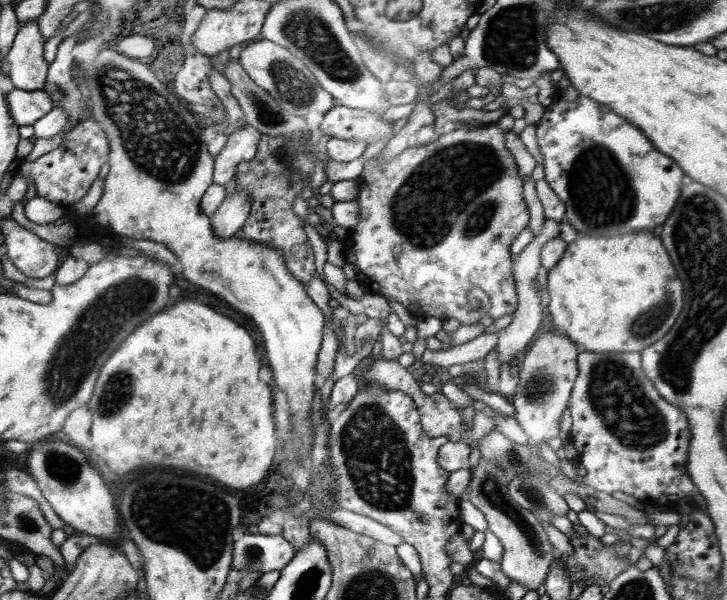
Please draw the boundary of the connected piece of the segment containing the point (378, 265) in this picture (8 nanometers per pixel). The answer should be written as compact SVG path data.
M475 122L460 124L450 133L436 137L427 145L413 143L408 149L402 151L390 160L382 159L382 153L364 163L362 175L356 180L359 188L359 221L356 226L343 233L346 263L355 270L355 279L364 290L379 294L386 298L395 298L407 311L418 320L428 316L435 316L440 320L455 318L462 325L477 324L481 313L470 305L468 294L472 288L482 288L490 298L488 316L496 319L517 309L517 288L513 277L513 260L511 259L510 246L514 239L527 227L529 220L528 207L523 198L523 181L514 161L514 156L506 149L506 134L508 131L498 127L498 124L480 125Z

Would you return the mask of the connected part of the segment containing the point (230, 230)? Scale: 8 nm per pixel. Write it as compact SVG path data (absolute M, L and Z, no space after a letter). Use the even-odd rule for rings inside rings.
M235 190L231 196L226 197L222 201L222 204L218 207L218 210L216 210L216 212L209 217L213 233L218 238L230 238L244 226L244 223L250 214L251 208L252 199L250 198L250 195L248 195L246 191Z

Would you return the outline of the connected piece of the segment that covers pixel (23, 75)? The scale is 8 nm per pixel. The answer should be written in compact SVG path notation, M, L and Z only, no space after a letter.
M36 20L20 24L9 54L5 57L5 60L10 65L8 65L7 75L9 75L12 84L16 88L27 91L43 90L49 69L49 63L44 59L43 55L45 42L46 40L43 38Z

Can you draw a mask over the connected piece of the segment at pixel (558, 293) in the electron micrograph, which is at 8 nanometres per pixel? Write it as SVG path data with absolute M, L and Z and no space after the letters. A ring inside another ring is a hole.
M650 232L608 238L581 234L567 246L558 264L548 271L546 290L550 298L546 313L554 322L555 330L588 352L642 352L672 328L684 306L682 282L660 238Z

